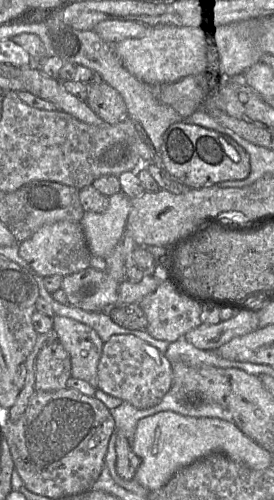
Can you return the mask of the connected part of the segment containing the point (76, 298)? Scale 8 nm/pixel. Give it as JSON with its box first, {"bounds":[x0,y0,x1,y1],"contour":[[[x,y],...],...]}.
{"bounds":[61,266,119,312],"contour":[[[90,266],[77,273],[63,276],[61,289],[67,296],[68,304],[88,312],[103,312],[116,301],[119,283],[107,271]]]}

